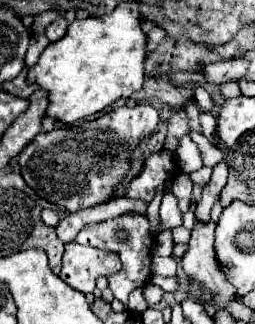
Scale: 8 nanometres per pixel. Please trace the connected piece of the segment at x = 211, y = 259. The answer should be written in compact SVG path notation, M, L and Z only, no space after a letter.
M196 223L190 235L188 253L182 257L182 269L190 279L196 279L202 287L208 287L216 299L214 305L226 305L232 299L232 287L224 279L224 273L218 269L216 255L212 255L214 243L214 229L216 225L210 223Z

